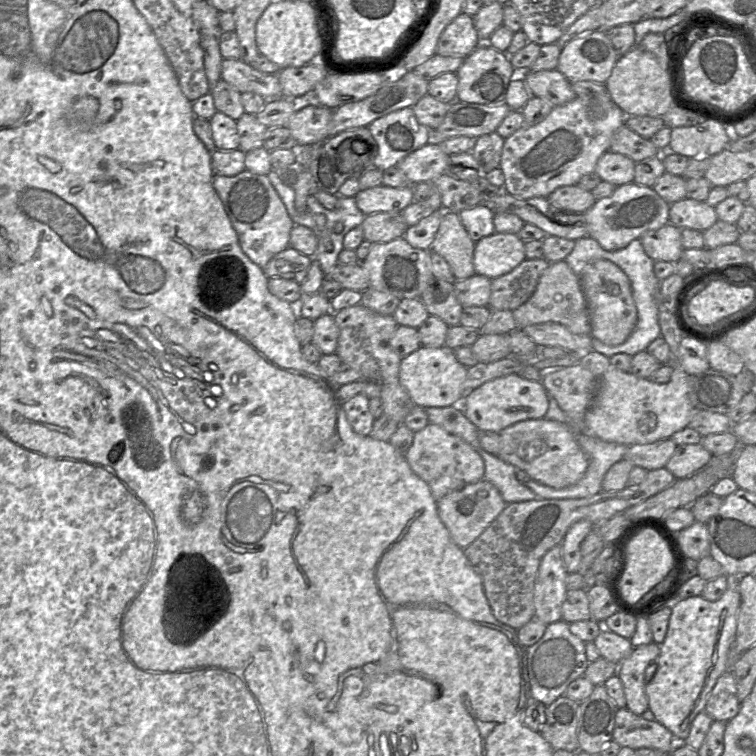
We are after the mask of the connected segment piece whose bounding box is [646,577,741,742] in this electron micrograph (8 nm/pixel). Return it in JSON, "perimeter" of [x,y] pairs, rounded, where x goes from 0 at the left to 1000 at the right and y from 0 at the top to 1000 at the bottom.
{"perimeter":[[[964,763],[964,775],[948,795],[937,795],[929,787],[893,796],[881,843],[873,852],[870,886],[854,906],[860,938],[870,955],[884,963],[894,980],[905,981],[913,970],[919,948],[933,939],[935,925],[950,897],[964,885],[964,861],[972,851],[976,810],[980,799],[978,783],[979,763]]]}

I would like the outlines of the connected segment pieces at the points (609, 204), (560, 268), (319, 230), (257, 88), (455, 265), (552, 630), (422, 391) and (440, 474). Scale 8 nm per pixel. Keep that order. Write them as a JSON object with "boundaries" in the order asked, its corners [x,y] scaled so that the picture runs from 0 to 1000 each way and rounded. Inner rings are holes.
{"boundaries":[[[[839,239],[816,246],[812,254],[791,263],[774,280],[778,311],[786,315],[802,331],[819,331],[857,304],[876,300],[885,295],[886,270],[862,247],[849,246]]],[[[747,344],[728,348],[716,364],[702,393],[679,410],[685,435],[720,426],[734,426],[765,443],[780,443],[779,406],[766,378],[766,368]]],[[[360,222],[353,230],[357,241],[365,250],[372,265],[380,275],[381,283],[386,288],[388,294],[394,298],[402,298],[413,303],[421,313],[421,325],[414,343],[421,344],[426,358],[429,361],[429,369],[438,356],[448,348],[448,335],[455,328],[454,319],[456,311],[468,300],[478,299],[484,284],[472,274],[468,261],[448,259],[448,265],[443,276],[434,276],[429,274],[417,261],[415,257],[410,258],[406,263],[406,279],[398,280],[390,274],[390,251],[386,246],[376,242],[365,225]]],[[[295,78],[292,104],[317,123],[336,122],[351,131],[373,128],[373,115],[366,98],[340,93],[319,78]]],[[[586,279],[570,331],[587,340],[602,370],[612,370],[630,362],[626,348],[628,323],[607,283],[602,279]]],[[[743,819],[725,825],[717,844],[697,856],[698,894],[705,925],[728,933],[749,915],[759,899],[772,893],[778,880],[774,849],[754,835],[753,825]]],[[[557,458],[532,474],[526,501],[549,536],[560,540],[590,538],[611,534],[618,491],[619,487],[604,476],[601,464],[591,458]]],[[[573,560],[549,571],[546,587],[536,604],[545,622],[565,638],[577,663],[601,648],[640,634],[642,614],[631,595],[608,578]]]]}

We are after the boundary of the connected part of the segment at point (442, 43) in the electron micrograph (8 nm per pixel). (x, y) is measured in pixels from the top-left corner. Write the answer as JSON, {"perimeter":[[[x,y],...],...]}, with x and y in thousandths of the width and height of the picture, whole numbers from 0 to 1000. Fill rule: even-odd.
{"perimeter":[[[611,16],[582,46],[577,61],[577,71],[618,75],[638,57],[627,36],[626,22]]]}

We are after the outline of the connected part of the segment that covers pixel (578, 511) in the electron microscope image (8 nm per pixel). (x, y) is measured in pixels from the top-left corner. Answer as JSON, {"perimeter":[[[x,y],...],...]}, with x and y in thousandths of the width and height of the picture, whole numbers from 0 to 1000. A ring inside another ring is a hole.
{"perimeter":[[[878,618],[857,623],[848,640],[820,649],[795,649],[766,660],[708,660],[672,665],[643,701],[614,726],[638,766],[653,815],[681,833],[690,831],[708,816],[706,774],[714,745],[726,728],[743,718],[759,692],[767,688],[778,688],[784,693],[802,690],[877,649],[893,635],[890,627]]]}

